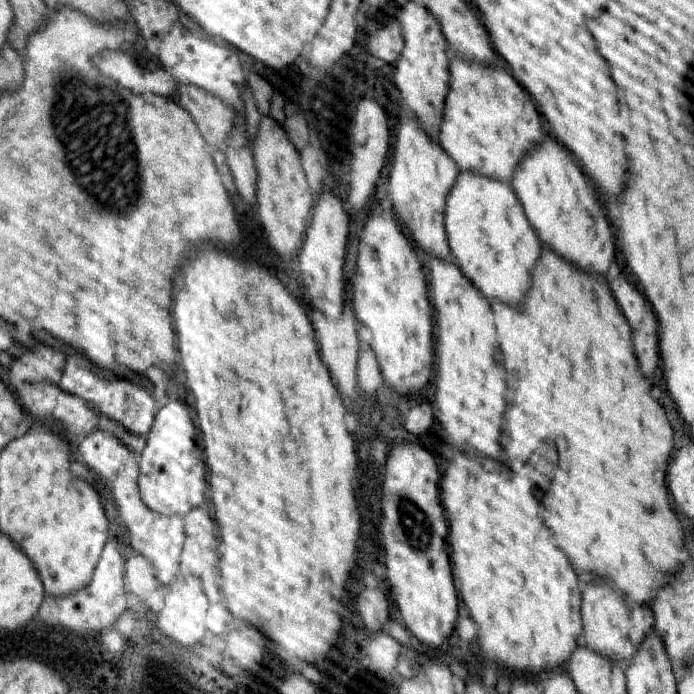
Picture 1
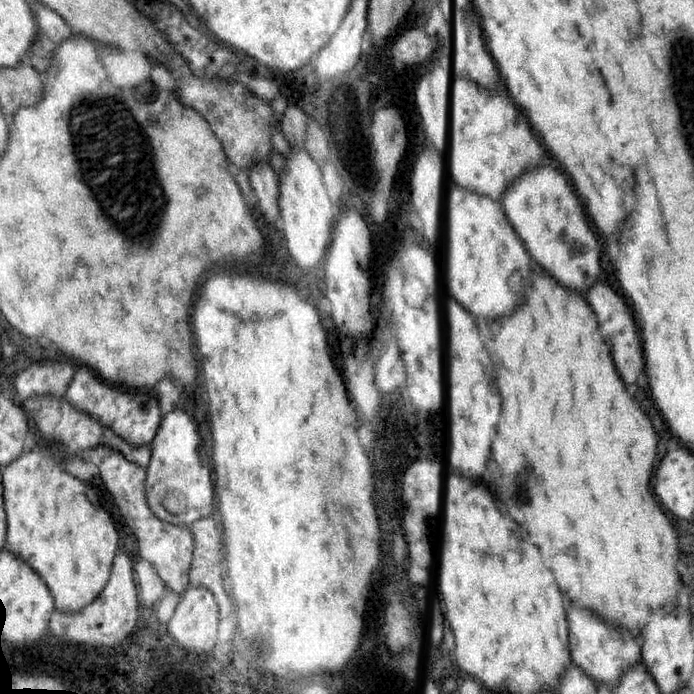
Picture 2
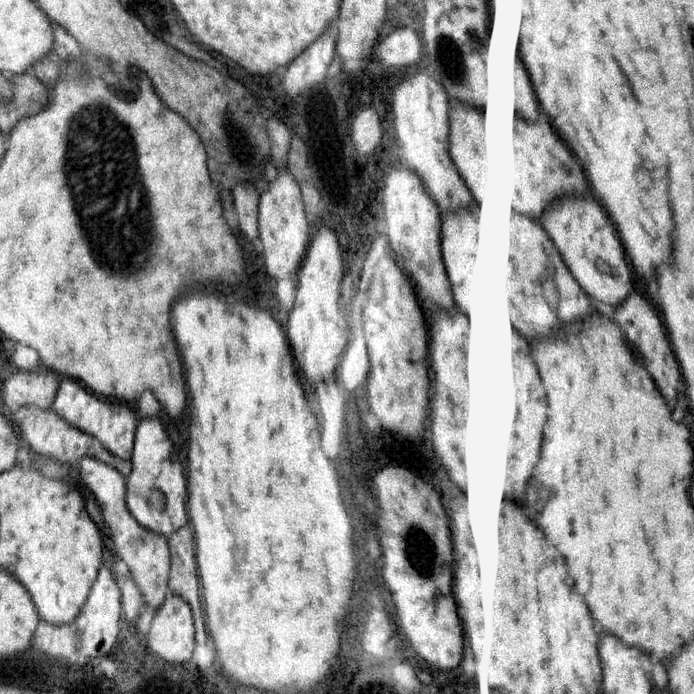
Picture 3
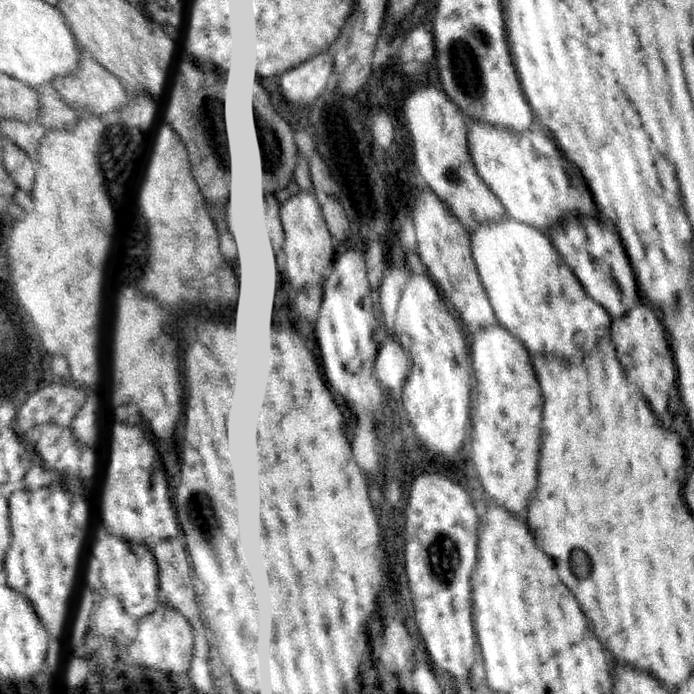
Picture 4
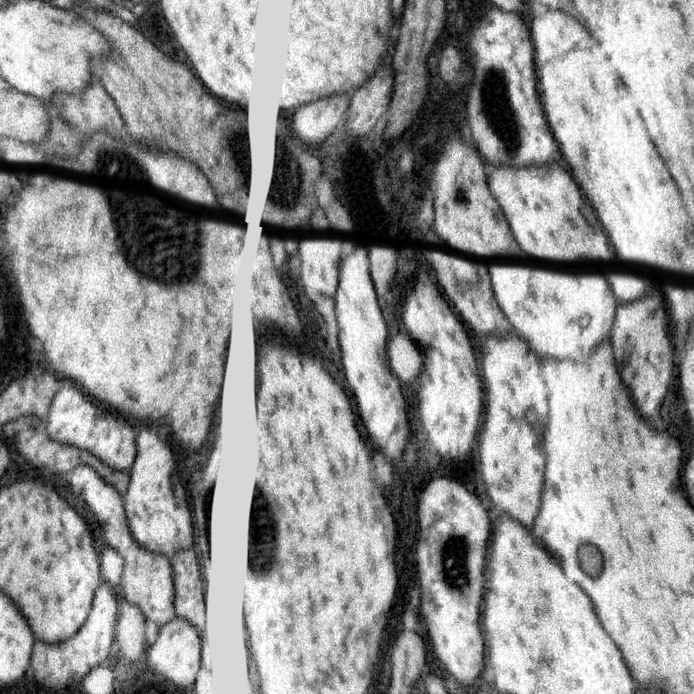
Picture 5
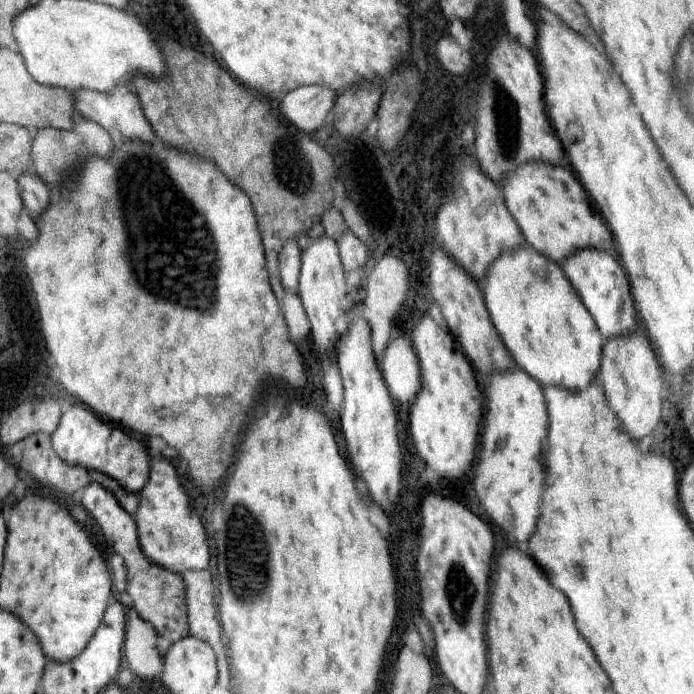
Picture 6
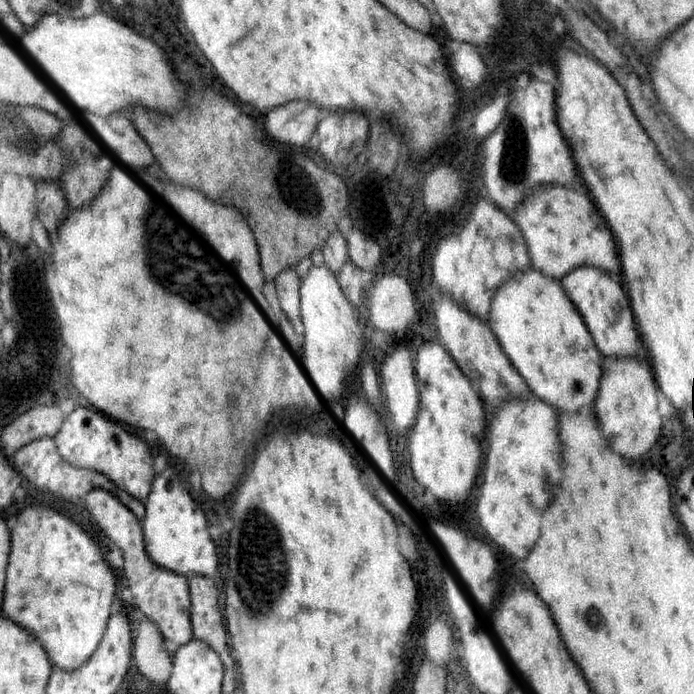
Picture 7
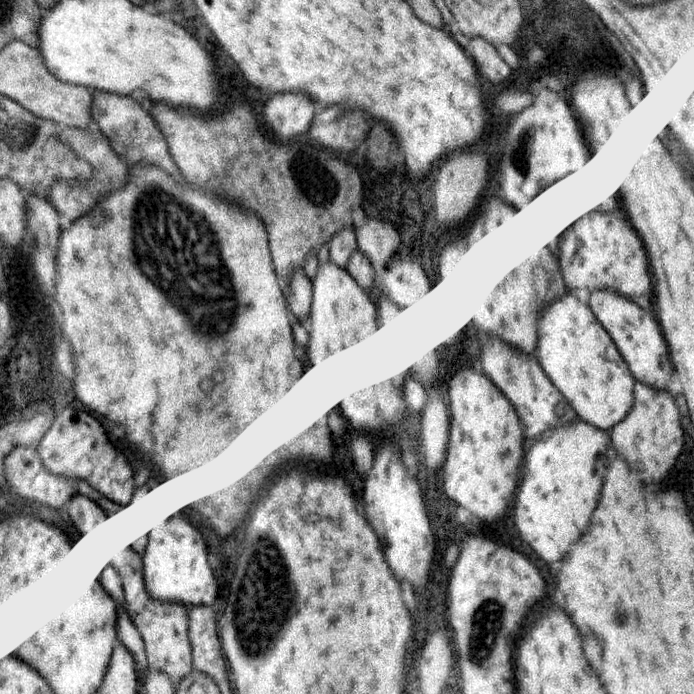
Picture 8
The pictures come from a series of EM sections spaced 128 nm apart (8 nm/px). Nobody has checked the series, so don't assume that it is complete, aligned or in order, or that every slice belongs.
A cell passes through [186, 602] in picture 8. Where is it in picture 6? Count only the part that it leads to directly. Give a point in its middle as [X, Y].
[169, 535]

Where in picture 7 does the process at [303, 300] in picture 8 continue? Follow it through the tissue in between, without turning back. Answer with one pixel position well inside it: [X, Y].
[288, 283]

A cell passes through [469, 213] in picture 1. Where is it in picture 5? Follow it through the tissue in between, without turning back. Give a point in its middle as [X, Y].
[549, 290]

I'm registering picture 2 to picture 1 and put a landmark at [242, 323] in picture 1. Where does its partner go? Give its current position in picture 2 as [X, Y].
[256, 324]

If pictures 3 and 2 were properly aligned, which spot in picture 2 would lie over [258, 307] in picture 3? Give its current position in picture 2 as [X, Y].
[292, 308]

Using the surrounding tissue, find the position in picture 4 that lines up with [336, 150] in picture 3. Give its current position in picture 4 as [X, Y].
[346, 147]

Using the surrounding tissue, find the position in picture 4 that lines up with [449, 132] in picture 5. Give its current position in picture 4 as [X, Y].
[436, 113]

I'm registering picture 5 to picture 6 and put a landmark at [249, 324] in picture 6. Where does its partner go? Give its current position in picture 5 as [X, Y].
[260, 305]

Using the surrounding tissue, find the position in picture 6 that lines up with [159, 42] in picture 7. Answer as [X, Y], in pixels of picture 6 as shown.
[172, 31]

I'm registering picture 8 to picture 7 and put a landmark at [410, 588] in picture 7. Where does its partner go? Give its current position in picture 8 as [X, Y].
[404, 607]

